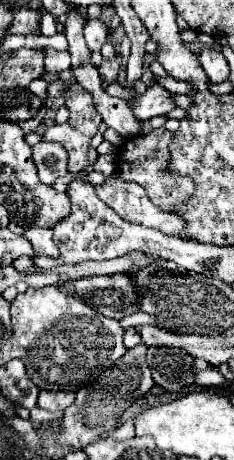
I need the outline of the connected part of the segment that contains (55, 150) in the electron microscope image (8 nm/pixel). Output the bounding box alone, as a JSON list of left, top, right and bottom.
[32,142,68,184]

